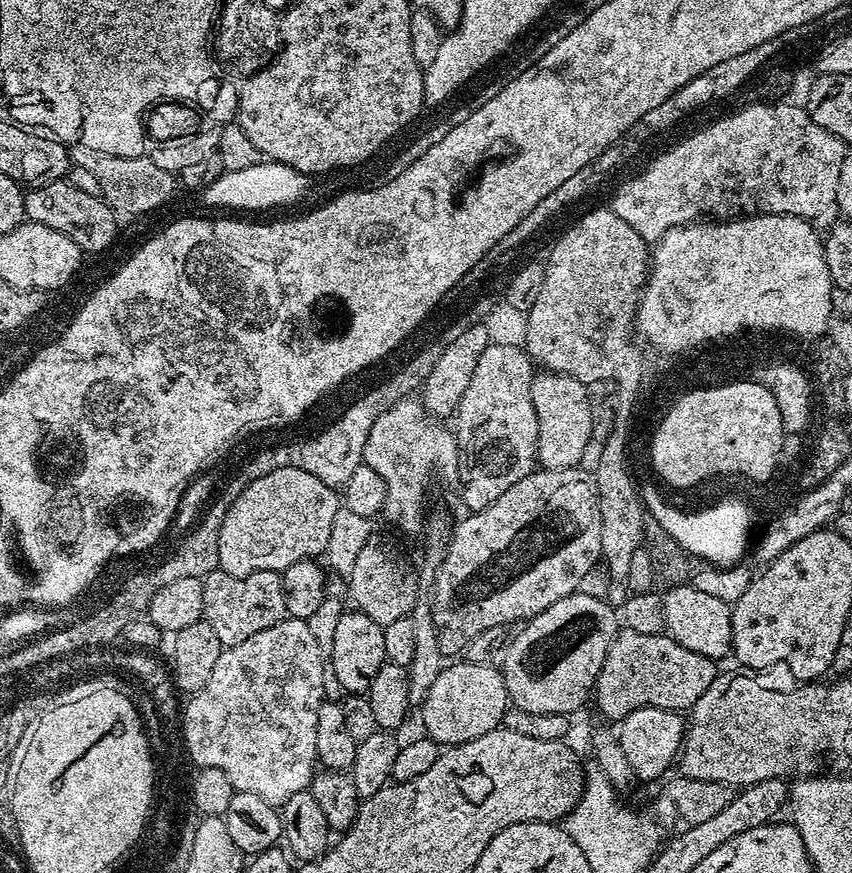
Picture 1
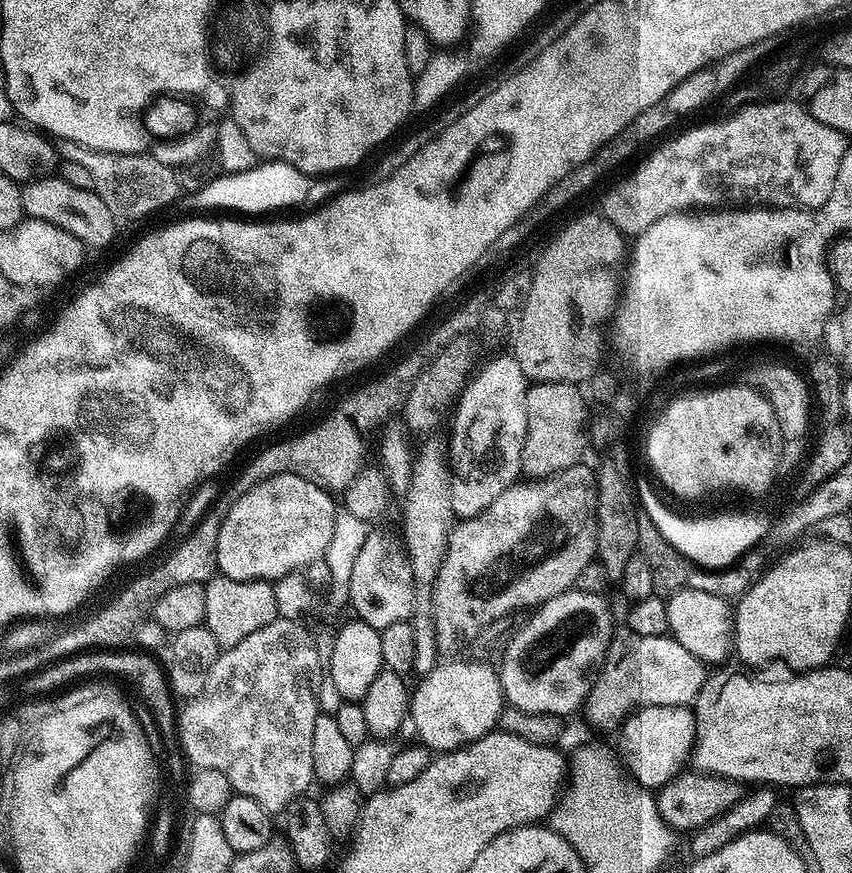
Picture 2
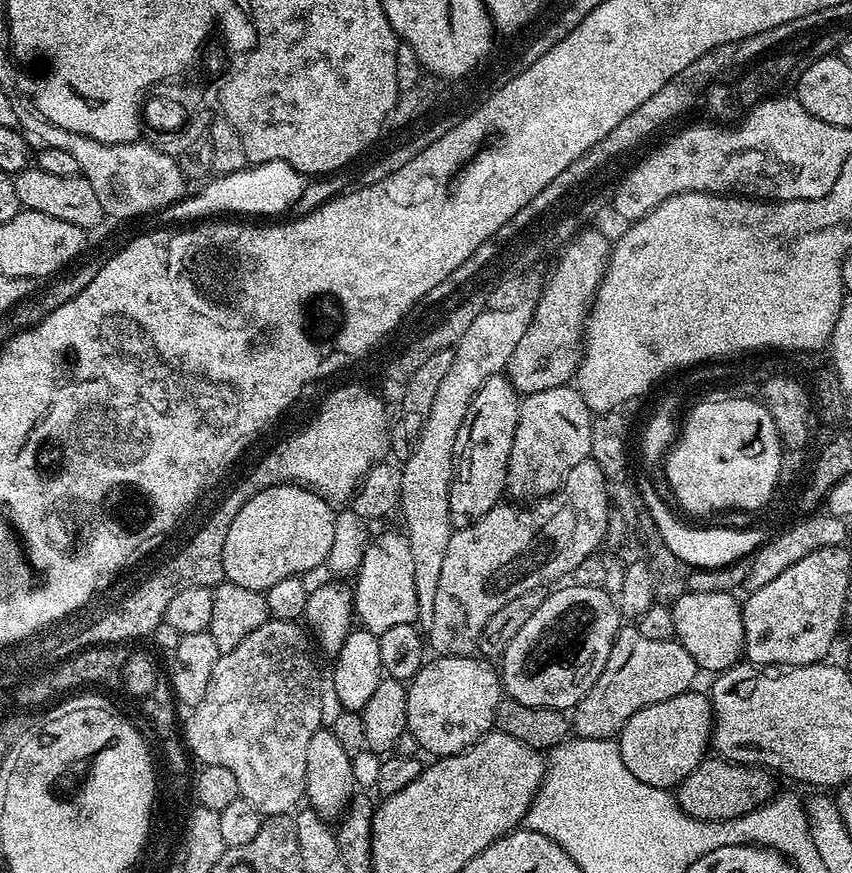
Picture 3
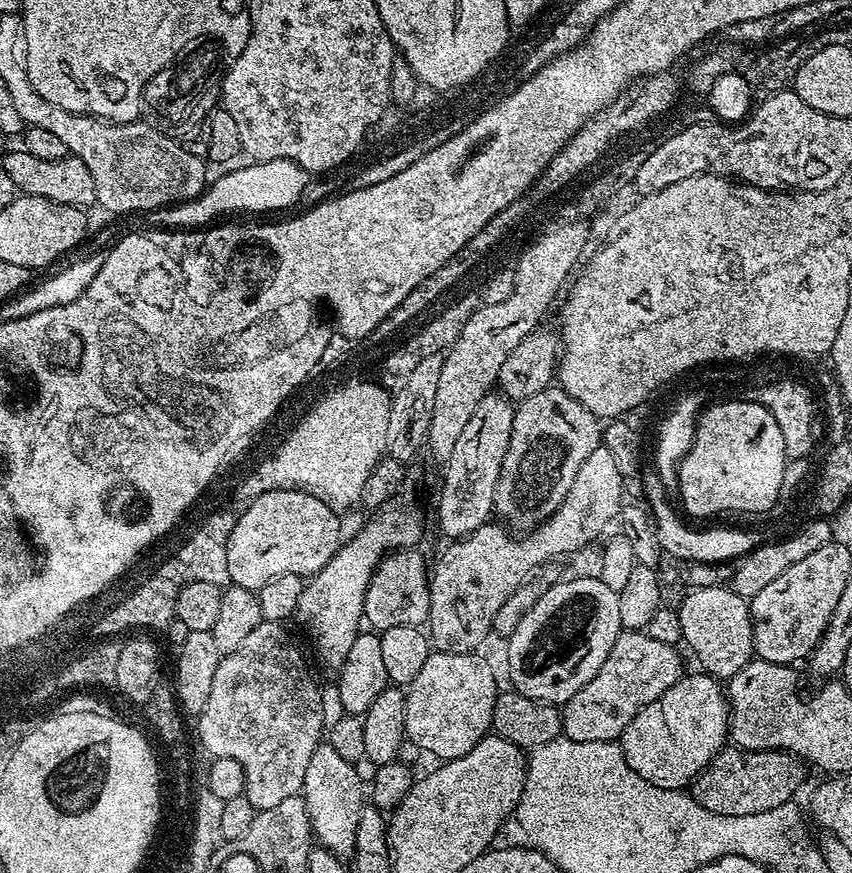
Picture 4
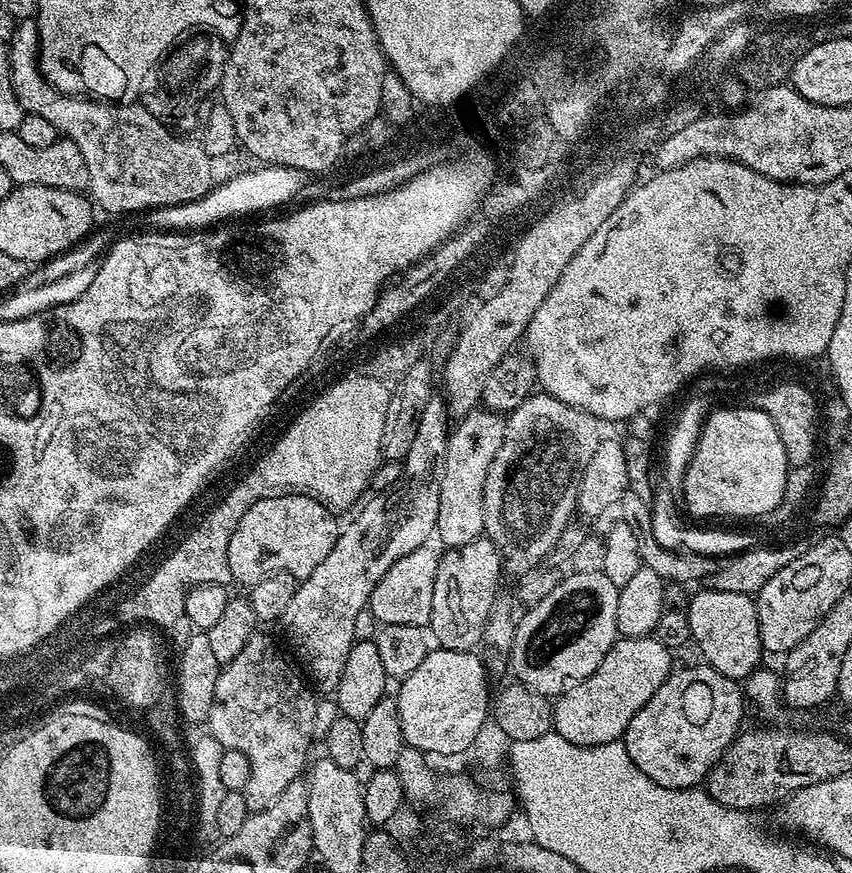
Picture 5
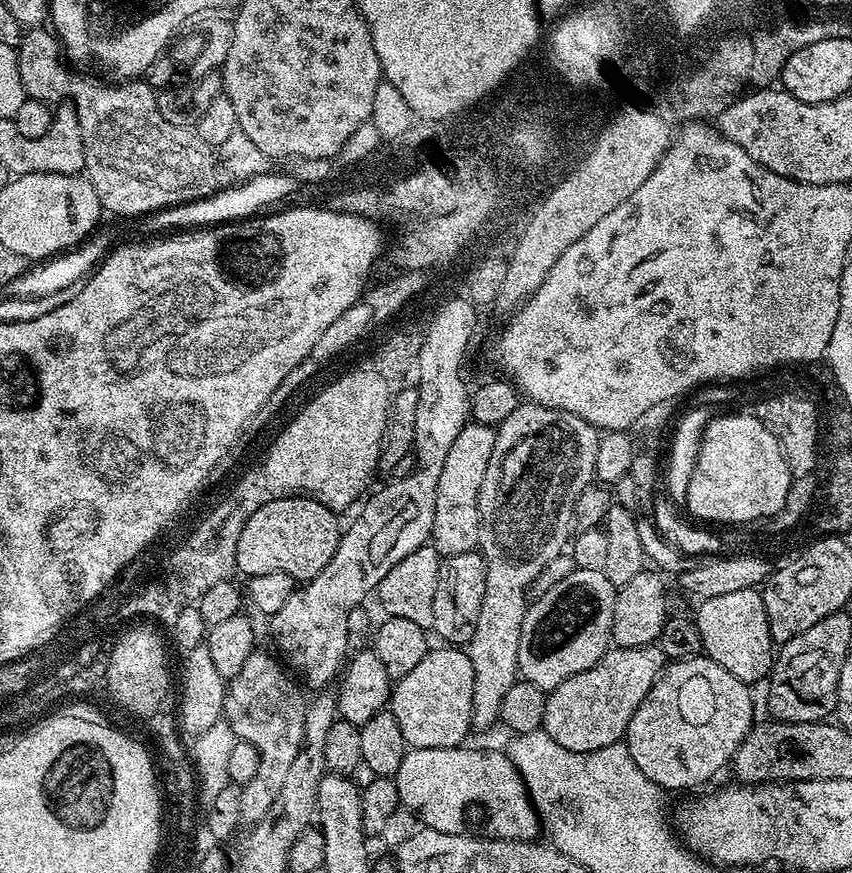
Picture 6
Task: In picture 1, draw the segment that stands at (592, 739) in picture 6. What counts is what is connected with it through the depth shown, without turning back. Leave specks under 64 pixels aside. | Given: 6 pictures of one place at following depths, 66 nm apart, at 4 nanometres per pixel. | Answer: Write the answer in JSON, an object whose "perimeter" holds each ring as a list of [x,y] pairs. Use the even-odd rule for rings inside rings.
{"perimeter":[[[624,628],[617,631],[616,637],[612,639],[610,650],[606,654],[606,662],[602,662],[602,670],[596,679],[596,686],[594,689],[594,704],[596,700],[596,708],[608,720],[619,722],[625,716],[629,716],[634,710],[639,708],[671,708],[673,710],[688,710],[692,705],[698,702],[698,698],[702,698],[702,694],[706,694],[706,690],[710,686],[710,682],[714,682],[714,678],[718,675],[717,665],[710,658],[706,658],[702,654],[694,654],[694,650],[686,650],[686,646],[682,646],[678,642],[674,642],[672,637],[665,634],[662,636],[651,636],[650,634],[634,634],[634,630]]]}

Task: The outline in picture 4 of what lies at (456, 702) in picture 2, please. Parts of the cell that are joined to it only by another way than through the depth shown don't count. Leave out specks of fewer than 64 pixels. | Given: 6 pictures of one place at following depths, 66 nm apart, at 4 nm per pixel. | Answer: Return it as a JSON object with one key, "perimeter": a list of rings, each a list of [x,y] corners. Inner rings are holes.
{"perimeter":[[[433,651],[404,693],[404,735],[422,751],[437,756],[437,761],[462,758],[489,735],[497,695],[496,676],[480,654]]]}

